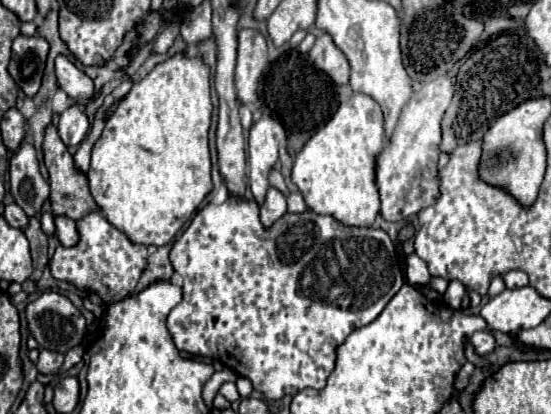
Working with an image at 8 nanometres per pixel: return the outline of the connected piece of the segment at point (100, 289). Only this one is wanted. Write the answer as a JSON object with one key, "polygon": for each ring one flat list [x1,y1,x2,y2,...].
{"polygon":[[93,210,77,220,77,230,79,242,75,246,55,248,55,254,49,260,53,278,65,280,83,292,95,292,105,304,123,300,131,290,135,290,139,276,147,268,147,246,127,240,127,236,109,224,99,210]]}

